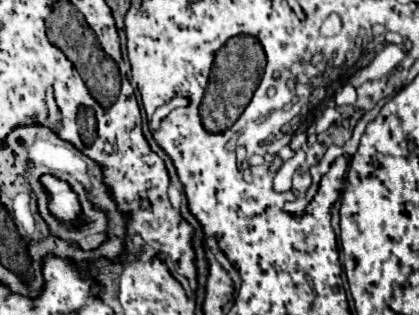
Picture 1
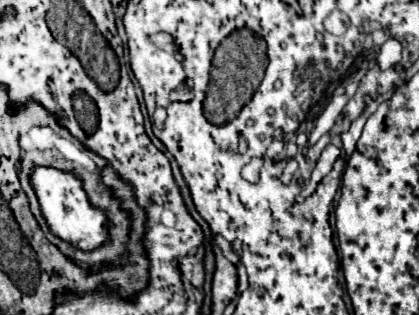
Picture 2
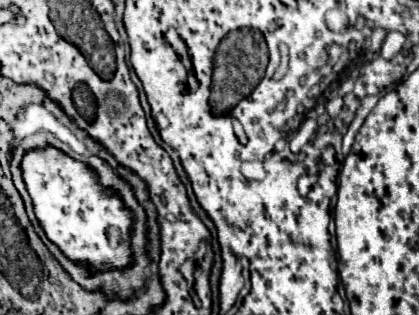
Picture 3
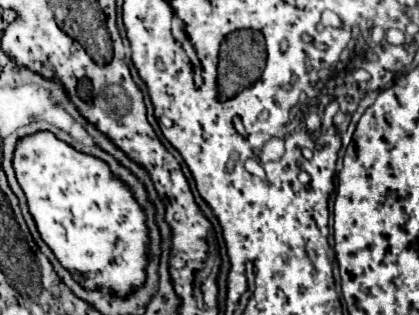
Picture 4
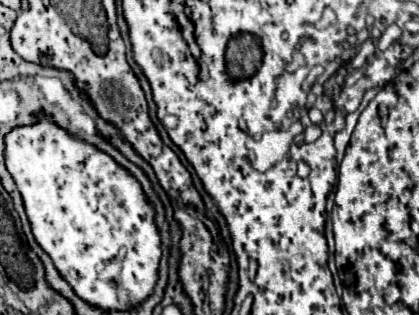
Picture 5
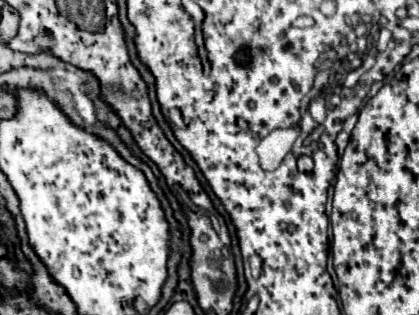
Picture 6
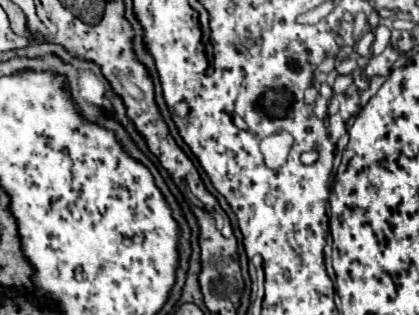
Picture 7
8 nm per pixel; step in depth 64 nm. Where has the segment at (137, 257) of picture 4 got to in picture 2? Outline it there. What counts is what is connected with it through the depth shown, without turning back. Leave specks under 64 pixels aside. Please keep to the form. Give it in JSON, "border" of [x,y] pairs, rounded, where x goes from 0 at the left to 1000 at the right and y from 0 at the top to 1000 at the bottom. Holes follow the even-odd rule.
{"border":[[[86,533],[72,578],[91,616],[100,679],[134,749],[143,749],[148,762],[162,762],[167,775],[177,775],[196,794],[220,794],[253,762],[248,673],[239,673],[210,648],[210,629],[191,590],[191,571],[181,571],[162,546],[143,546],[129,533]]]}

